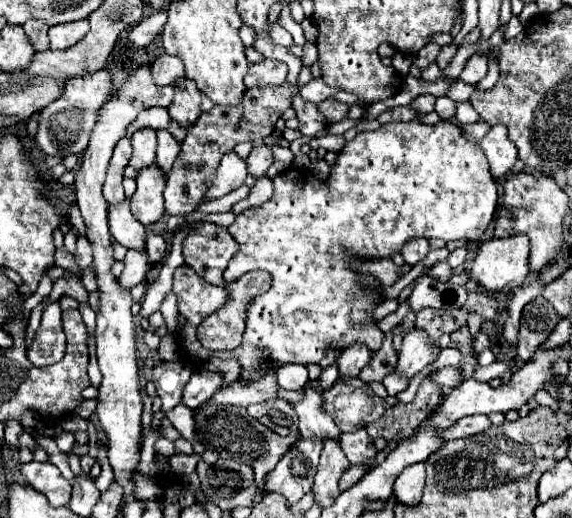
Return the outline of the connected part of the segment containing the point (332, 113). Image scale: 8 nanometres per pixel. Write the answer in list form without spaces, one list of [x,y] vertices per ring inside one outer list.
[[[329,97],[327,101],[323,101],[323,103],[329,103],[331,107],[323,107],[323,105],[319,105],[319,109],[321,109],[321,113],[325,115],[325,119],[329,121],[329,123],[335,123],[335,121],[341,121],[341,119],[347,119],[347,113],[349,113],[349,107],[347,105],[339,105],[339,101],[335,101],[333,97]]]

